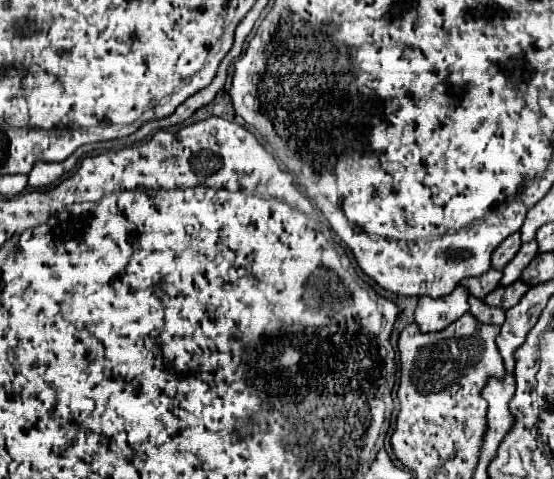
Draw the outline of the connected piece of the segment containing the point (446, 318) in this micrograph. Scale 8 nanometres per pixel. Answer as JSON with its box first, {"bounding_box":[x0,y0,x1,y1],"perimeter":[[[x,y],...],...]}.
{"bounding_box":[416,286,468,332],"perimeter":[[[456,286],[446,300],[430,300],[422,296],[416,308],[416,324],[420,332],[440,332],[466,314],[468,308],[468,292],[462,286]]]}

